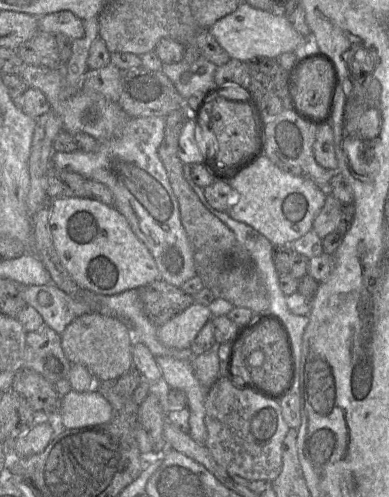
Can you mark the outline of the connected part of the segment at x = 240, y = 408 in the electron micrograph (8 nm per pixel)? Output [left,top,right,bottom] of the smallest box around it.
[205,376,290,481]

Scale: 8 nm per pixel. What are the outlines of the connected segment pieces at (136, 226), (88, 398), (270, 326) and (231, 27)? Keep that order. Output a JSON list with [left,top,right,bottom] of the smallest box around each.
[[51,116,196,287],[61,389,111,429],[232,320,290,393],[210,1,310,62]]

